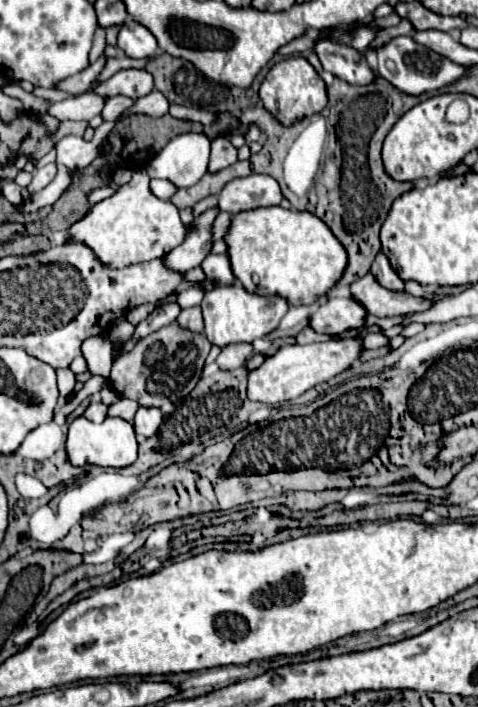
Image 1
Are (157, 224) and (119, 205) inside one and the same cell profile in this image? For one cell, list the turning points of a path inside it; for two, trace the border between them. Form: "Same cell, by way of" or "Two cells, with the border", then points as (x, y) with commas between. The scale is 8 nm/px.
Same cell, by way of (151, 214)

